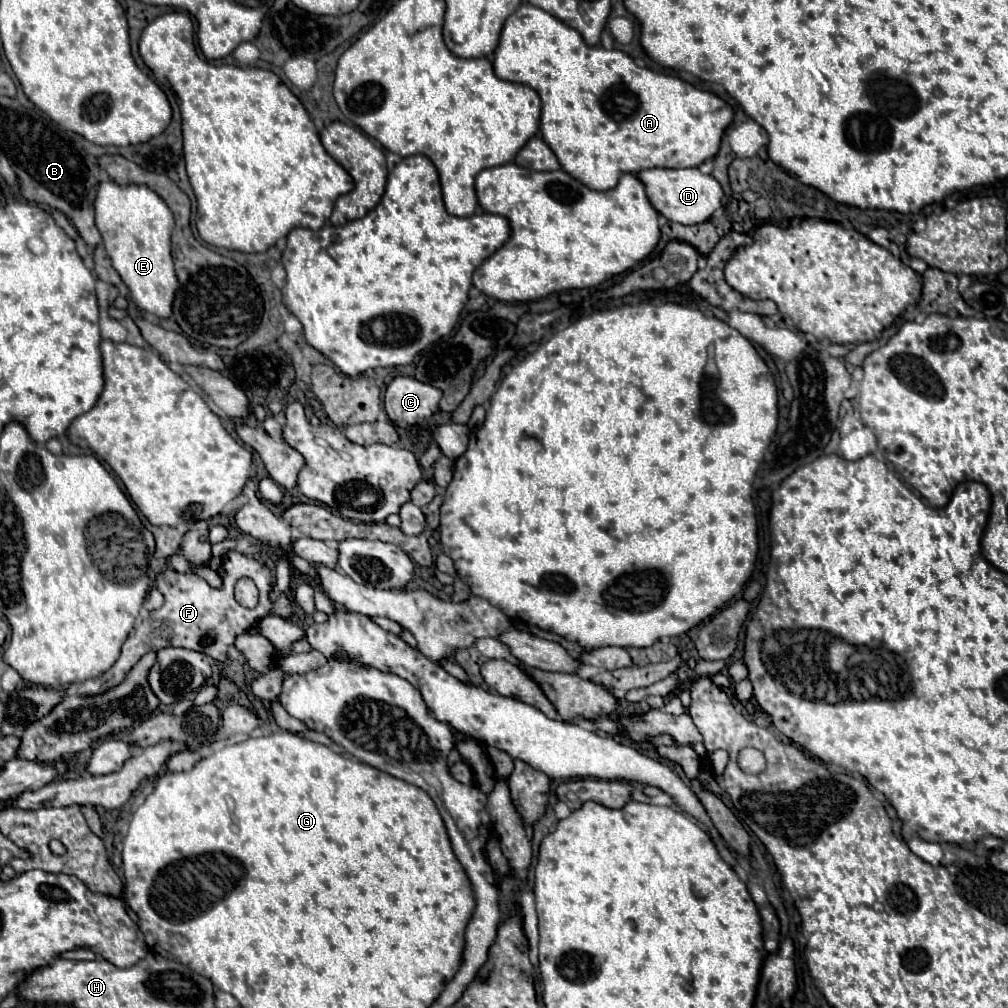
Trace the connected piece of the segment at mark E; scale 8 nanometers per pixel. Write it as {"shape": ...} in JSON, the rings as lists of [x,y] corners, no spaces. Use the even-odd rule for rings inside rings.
{"shape":[[[106,180],[100,182],[96,192],[94,212],[96,228],[102,234],[112,266],[130,288],[134,304],[150,314],[156,314],[158,318],[168,318],[172,314],[172,300],[178,280],[170,254],[174,220],[166,202],[144,184],[120,186],[114,180]]]}

